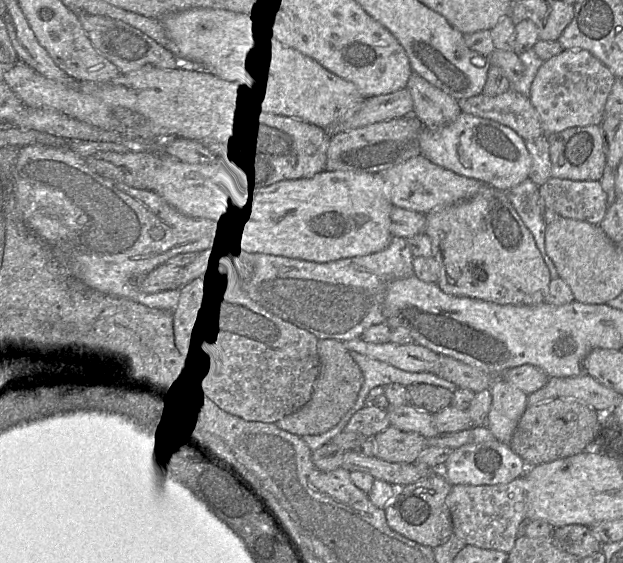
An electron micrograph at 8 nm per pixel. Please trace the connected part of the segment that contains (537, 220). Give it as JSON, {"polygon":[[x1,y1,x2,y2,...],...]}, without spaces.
{"polygon":[[528,177,522,183,509,189,507,195,523,224,533,235,536,246,549,270,550,278,554,280,560,278,545,250,546,223,543,219,543,204,539,196,539,187]]}

